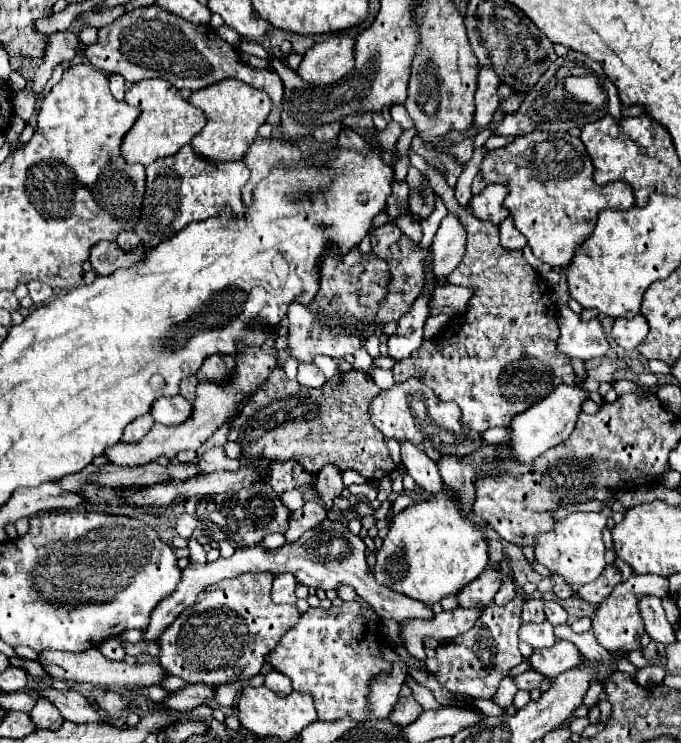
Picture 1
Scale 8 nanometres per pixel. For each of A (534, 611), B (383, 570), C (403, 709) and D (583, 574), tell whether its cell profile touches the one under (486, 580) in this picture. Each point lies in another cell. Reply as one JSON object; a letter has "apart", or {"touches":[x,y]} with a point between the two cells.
{"A":"apart","B":{"touches":[471,581]},"C":"apart","D":"apart"}

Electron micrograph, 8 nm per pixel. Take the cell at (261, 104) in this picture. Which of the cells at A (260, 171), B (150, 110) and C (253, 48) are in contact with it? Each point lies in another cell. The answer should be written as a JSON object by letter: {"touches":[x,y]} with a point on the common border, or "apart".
{"A":{"touches":[248,147]},"B":{"touches":[204,116]},"C":"apart"}

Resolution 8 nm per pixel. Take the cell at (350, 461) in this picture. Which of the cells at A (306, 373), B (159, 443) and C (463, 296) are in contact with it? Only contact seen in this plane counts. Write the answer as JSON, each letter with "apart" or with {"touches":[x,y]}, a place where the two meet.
{"A":{"touches":[310,387]},"B":{"touches":[253,394]},"C":"apart"}

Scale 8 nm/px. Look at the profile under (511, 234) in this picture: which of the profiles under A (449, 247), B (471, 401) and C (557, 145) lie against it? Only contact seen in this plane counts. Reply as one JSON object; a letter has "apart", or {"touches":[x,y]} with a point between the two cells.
{"A":"apart","B":{"touches":[501,246]},"C":{"touches":[518,230]}}

